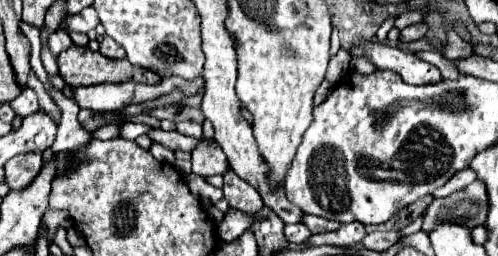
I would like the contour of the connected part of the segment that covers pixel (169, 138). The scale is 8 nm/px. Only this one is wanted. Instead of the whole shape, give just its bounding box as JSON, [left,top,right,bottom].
[149,128,199,152]

